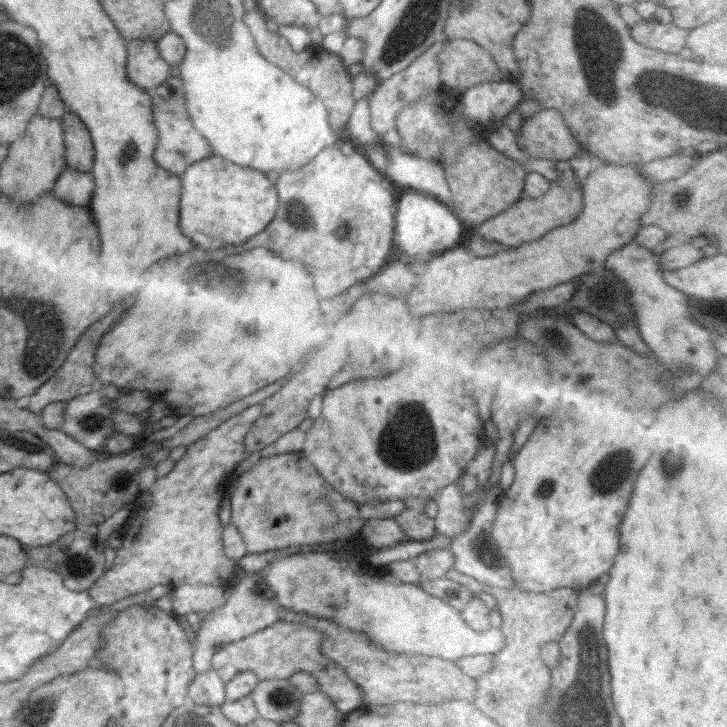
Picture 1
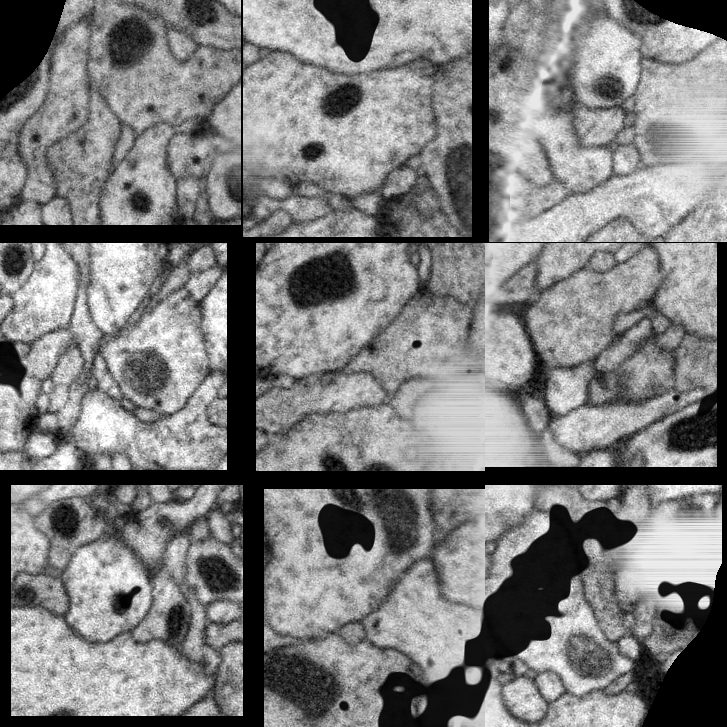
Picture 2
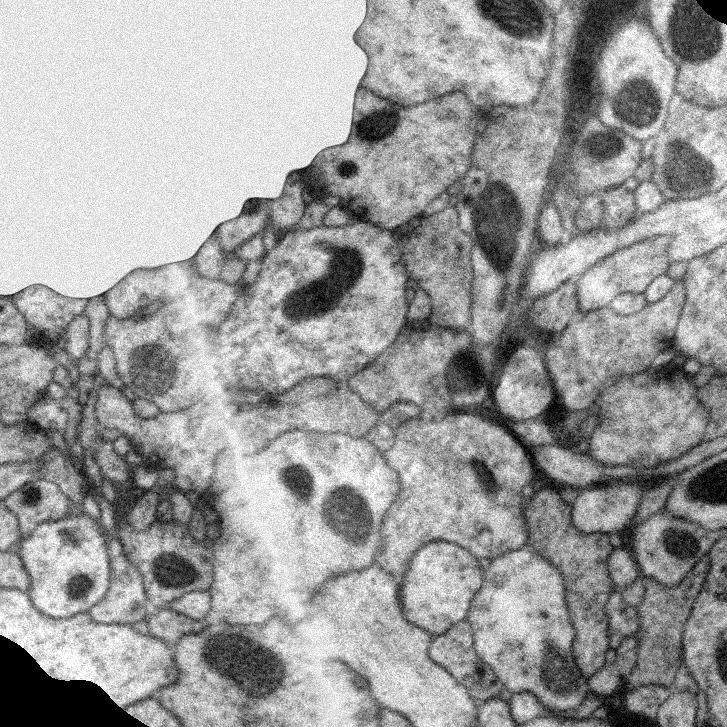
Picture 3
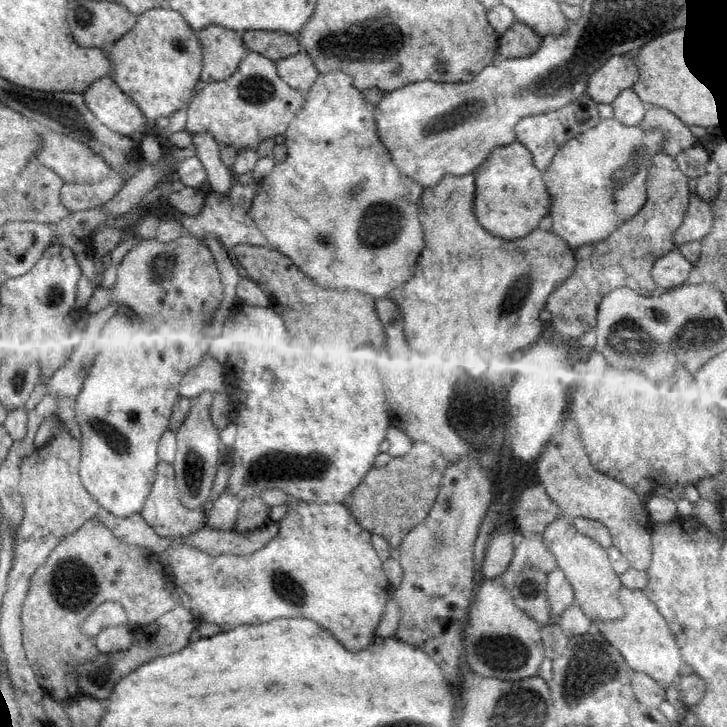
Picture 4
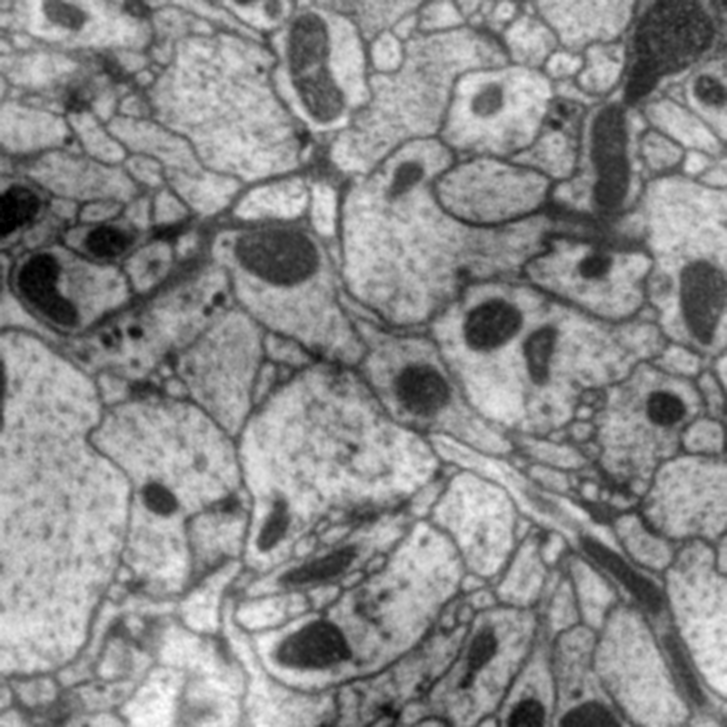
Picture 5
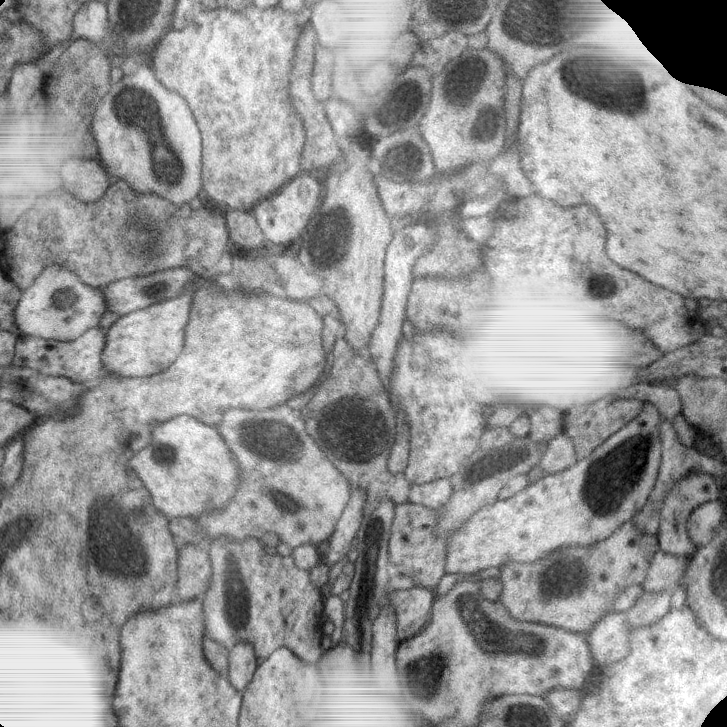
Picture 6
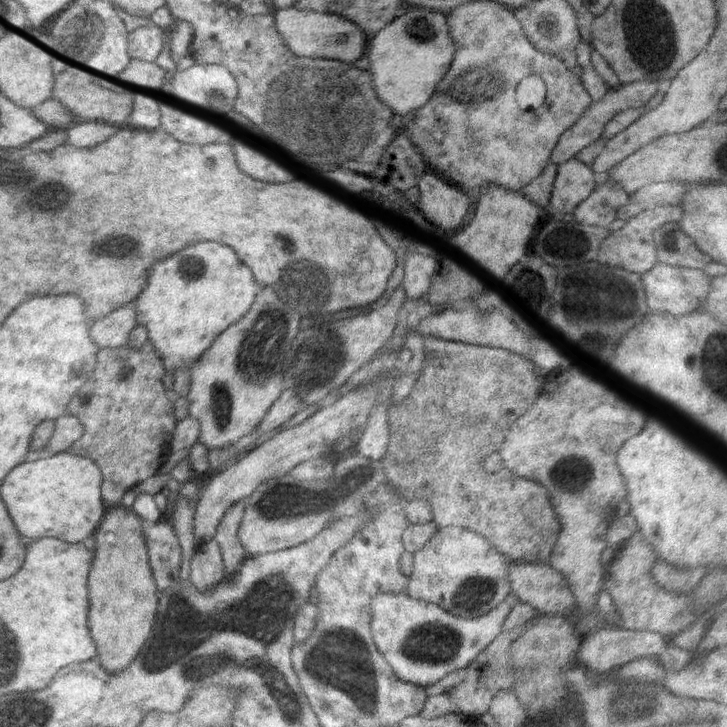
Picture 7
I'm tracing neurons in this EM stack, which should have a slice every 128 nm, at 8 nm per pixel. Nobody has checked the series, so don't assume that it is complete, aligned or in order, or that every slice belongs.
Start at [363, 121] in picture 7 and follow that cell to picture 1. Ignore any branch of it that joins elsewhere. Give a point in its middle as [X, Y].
[327, 79]

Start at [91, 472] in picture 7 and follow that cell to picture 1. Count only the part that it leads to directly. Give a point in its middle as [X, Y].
[25, 505]

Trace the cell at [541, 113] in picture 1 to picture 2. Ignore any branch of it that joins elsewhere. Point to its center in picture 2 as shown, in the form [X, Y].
[570, 321]

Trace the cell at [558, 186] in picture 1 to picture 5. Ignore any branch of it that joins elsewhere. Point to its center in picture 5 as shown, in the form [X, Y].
[81, 179]

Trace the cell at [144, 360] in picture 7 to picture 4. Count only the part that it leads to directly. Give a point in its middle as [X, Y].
[254, 104]

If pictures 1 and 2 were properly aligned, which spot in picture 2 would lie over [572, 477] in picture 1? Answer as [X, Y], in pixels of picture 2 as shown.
[334, 127]

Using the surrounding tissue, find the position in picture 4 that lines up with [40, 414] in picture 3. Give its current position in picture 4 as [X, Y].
[78, 189]

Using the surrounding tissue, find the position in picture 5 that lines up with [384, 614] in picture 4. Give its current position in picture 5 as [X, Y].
[107, 398]

